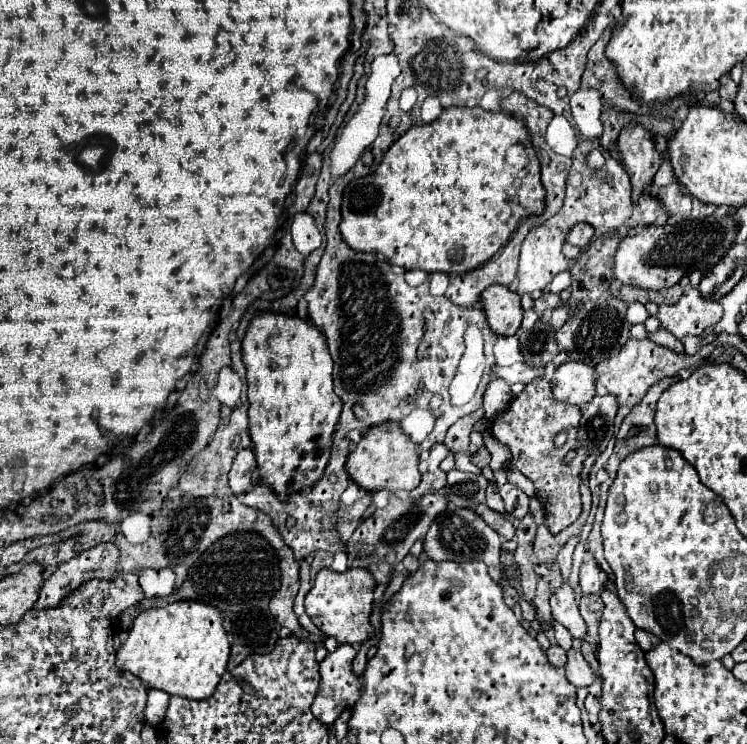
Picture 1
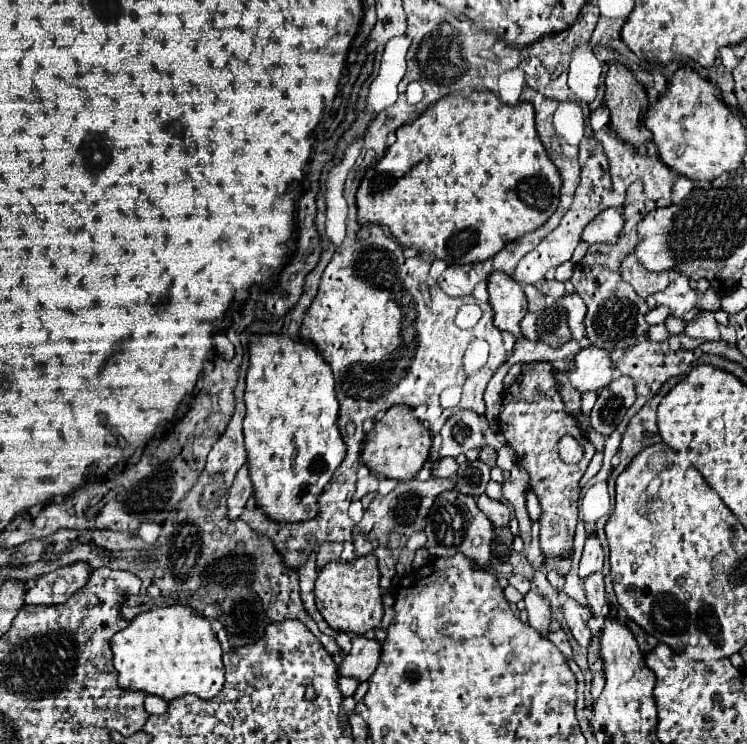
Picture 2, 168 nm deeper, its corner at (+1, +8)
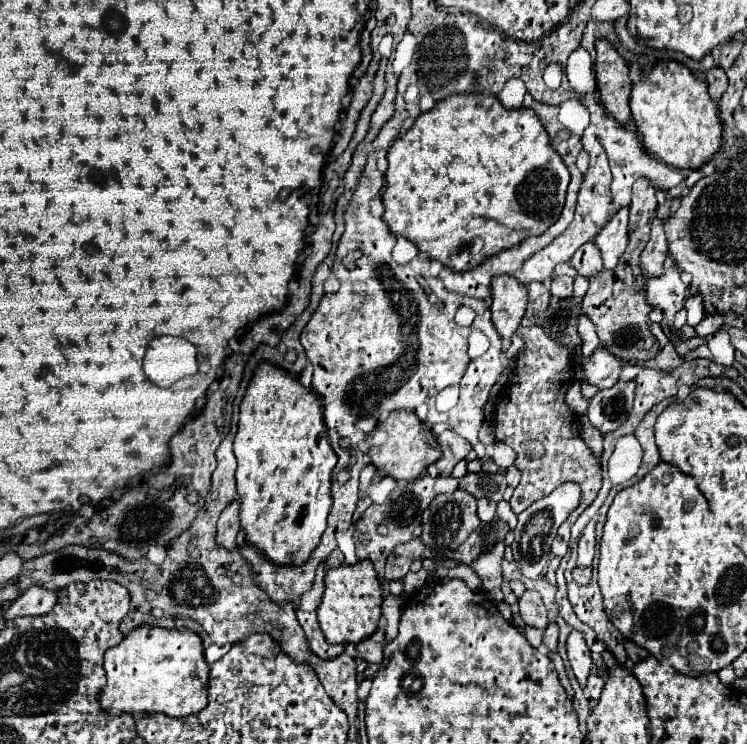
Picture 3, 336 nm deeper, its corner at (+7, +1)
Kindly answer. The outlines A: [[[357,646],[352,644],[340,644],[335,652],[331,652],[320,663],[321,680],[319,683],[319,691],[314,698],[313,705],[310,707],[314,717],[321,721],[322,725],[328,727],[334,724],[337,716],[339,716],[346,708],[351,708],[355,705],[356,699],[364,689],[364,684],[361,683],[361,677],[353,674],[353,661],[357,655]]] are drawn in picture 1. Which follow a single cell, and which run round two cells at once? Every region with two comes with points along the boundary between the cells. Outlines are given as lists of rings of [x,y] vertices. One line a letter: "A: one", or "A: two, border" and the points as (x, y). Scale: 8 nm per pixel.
A: one

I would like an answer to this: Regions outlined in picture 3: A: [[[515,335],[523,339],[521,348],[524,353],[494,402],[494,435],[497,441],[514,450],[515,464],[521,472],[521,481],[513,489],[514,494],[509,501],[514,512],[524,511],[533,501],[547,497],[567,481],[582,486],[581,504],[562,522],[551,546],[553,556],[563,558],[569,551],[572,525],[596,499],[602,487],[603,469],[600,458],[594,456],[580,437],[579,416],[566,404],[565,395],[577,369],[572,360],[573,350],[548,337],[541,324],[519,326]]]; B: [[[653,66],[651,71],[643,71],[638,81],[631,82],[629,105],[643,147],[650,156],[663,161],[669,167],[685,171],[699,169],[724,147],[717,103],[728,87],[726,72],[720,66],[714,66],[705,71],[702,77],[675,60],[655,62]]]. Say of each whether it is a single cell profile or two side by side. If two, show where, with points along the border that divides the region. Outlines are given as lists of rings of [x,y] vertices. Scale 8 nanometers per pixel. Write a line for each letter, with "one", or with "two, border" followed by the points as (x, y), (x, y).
A: one
B: two, border (703, 76), (707, 93), (716, 104)

